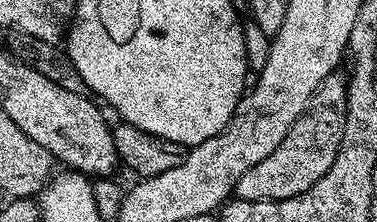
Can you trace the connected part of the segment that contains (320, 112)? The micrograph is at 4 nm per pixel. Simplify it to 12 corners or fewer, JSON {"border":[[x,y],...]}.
{"border":[[332,74],[284,142],[236,182],[287,200],[324,178],[344,138],[347,81]]}

